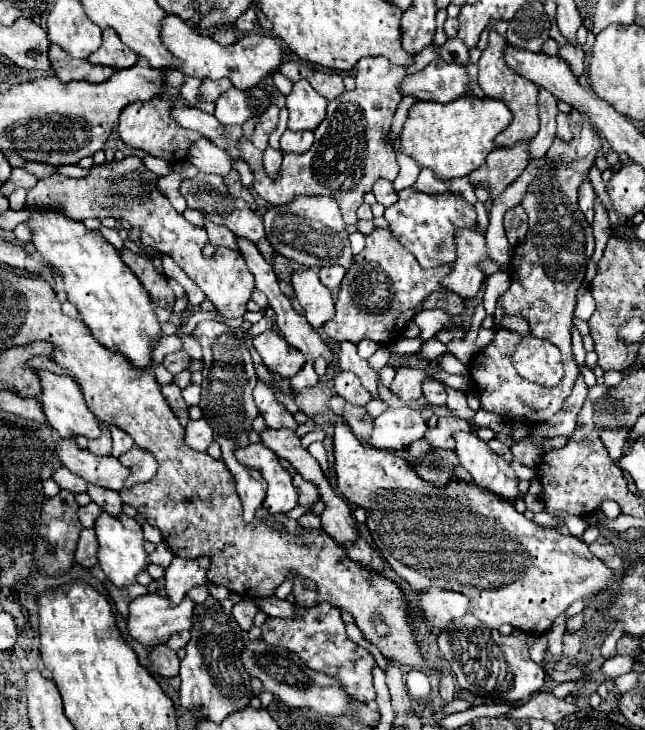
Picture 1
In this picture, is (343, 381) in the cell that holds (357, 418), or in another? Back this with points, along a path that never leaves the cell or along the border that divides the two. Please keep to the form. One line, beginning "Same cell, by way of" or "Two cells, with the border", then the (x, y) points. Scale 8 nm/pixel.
Two cells, with the border (335, 395), (341, 396), (347, 403), (359, 407), (365, 407)

